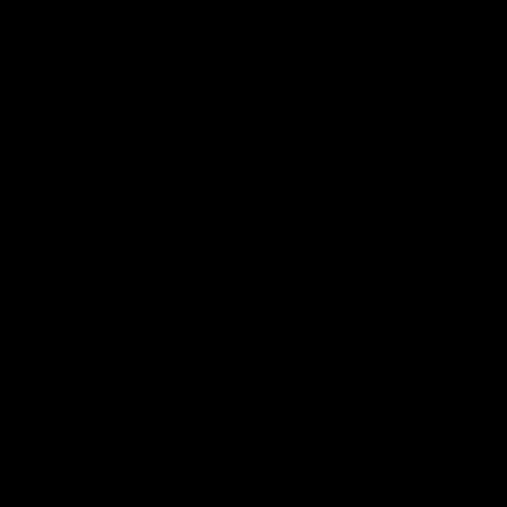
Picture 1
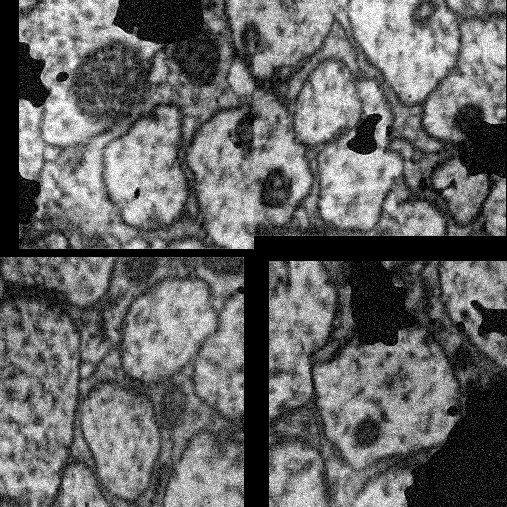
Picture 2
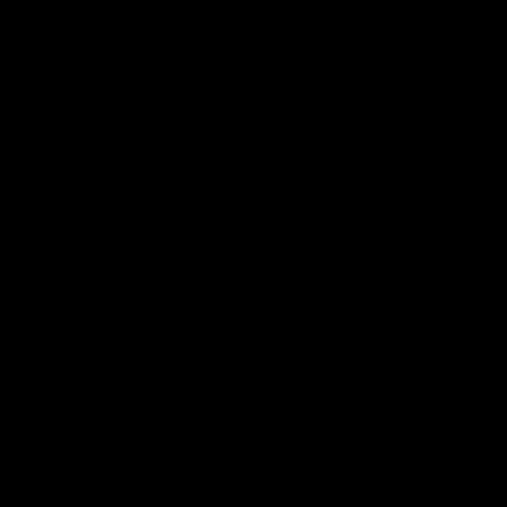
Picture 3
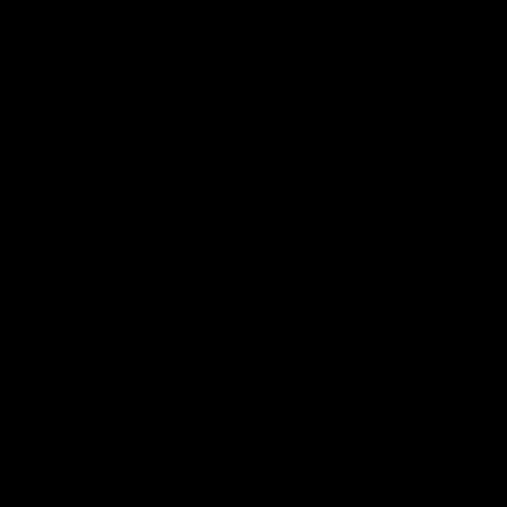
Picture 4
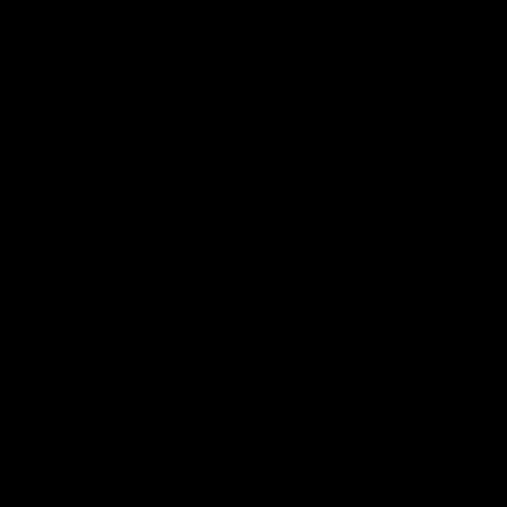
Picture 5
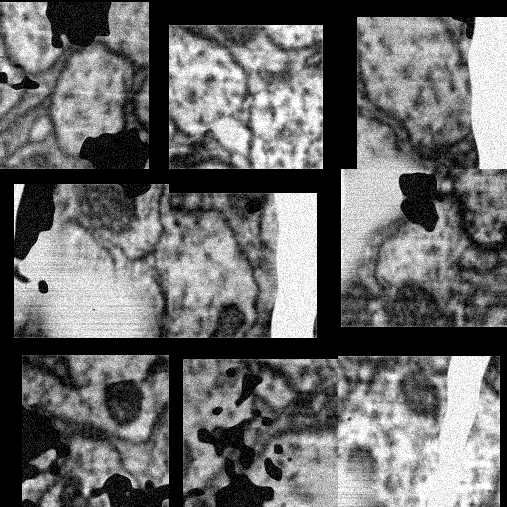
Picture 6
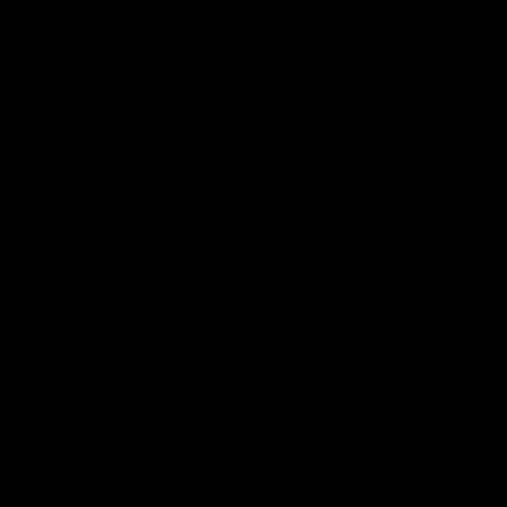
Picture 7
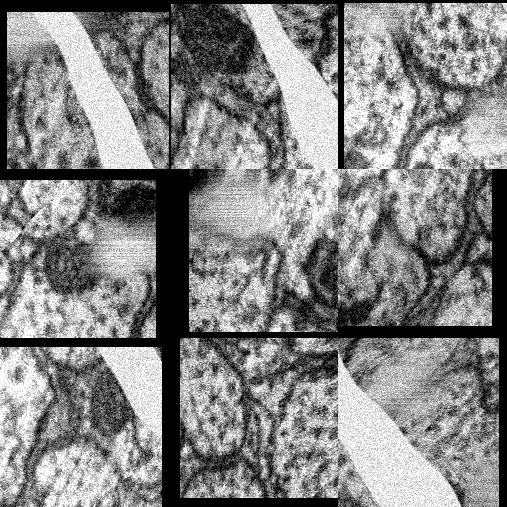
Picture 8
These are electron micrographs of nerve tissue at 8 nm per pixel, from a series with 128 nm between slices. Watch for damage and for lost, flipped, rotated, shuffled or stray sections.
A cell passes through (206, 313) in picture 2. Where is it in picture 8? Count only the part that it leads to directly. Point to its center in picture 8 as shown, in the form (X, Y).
(200, 388)

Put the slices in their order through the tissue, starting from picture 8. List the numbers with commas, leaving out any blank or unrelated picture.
8, 6, 2

